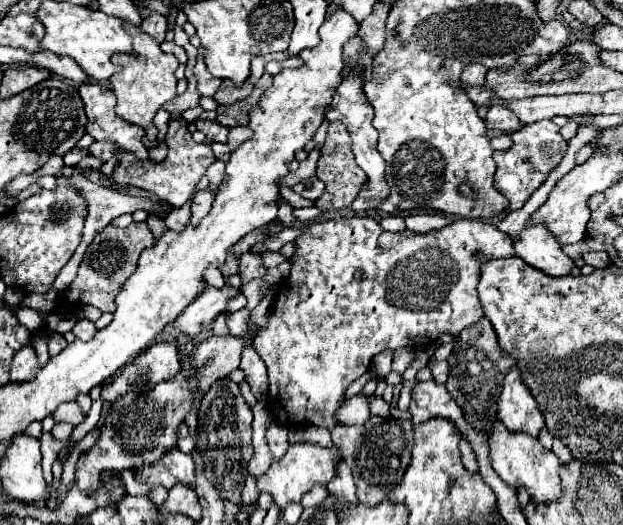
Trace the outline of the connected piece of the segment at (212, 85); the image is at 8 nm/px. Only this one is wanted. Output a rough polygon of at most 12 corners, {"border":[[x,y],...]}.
{"border":[[201,49],[193,73],[197,89],[205,97],[213,97],[221,79],[207,71]]}

